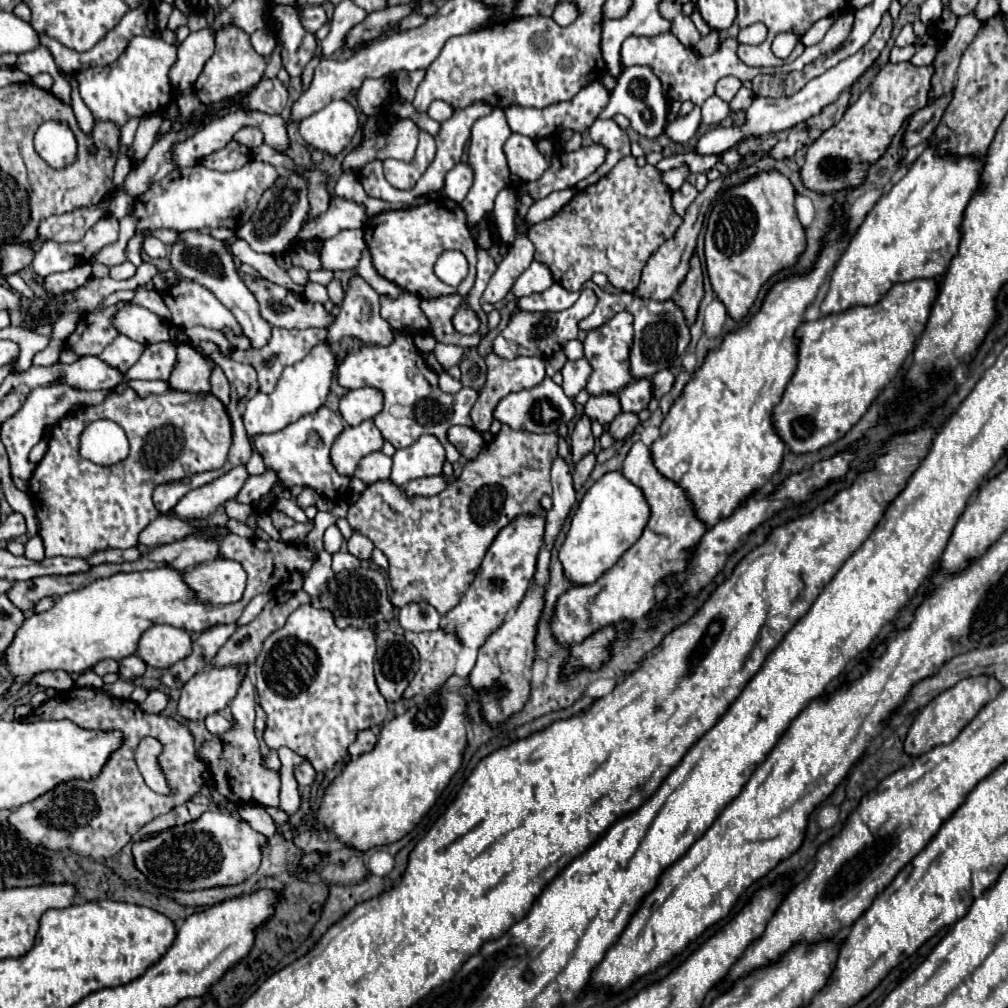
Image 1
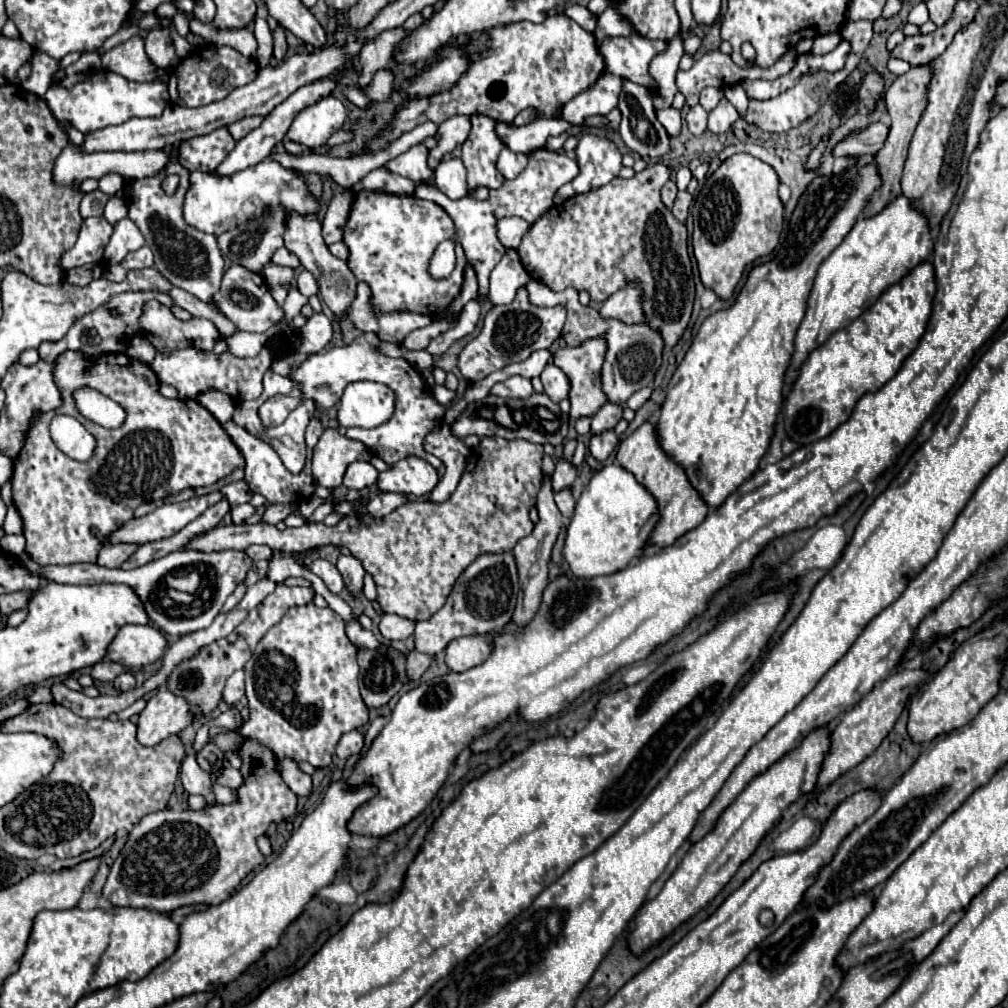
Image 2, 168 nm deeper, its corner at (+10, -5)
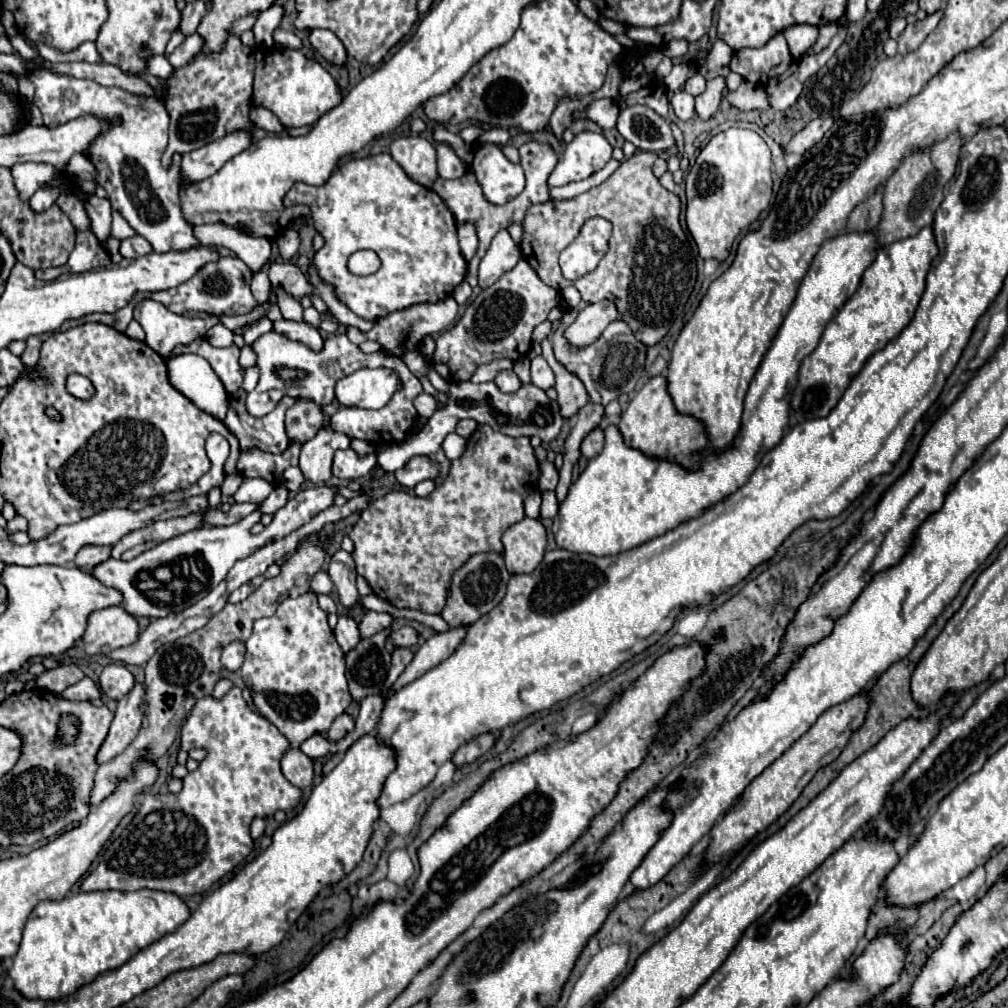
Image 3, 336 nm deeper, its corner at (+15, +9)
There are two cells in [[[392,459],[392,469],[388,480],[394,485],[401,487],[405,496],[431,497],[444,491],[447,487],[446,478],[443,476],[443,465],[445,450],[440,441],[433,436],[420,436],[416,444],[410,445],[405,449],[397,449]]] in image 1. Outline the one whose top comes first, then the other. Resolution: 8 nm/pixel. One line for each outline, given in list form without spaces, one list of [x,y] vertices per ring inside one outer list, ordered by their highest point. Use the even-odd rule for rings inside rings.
[[[420,436],[416,444],[397,449],[392,459],[388,480],[398,487],[405,487],[412,479],[443,475],[445,450],[433,436]]]
[[[443,475],[434,477],[419,477],[419,479],[412,479],[405,487],[402,488],[402,492],[405,496],[414,497],[431,497],[437,495],[441,491],[444,491],[447,487],[446,478]]]

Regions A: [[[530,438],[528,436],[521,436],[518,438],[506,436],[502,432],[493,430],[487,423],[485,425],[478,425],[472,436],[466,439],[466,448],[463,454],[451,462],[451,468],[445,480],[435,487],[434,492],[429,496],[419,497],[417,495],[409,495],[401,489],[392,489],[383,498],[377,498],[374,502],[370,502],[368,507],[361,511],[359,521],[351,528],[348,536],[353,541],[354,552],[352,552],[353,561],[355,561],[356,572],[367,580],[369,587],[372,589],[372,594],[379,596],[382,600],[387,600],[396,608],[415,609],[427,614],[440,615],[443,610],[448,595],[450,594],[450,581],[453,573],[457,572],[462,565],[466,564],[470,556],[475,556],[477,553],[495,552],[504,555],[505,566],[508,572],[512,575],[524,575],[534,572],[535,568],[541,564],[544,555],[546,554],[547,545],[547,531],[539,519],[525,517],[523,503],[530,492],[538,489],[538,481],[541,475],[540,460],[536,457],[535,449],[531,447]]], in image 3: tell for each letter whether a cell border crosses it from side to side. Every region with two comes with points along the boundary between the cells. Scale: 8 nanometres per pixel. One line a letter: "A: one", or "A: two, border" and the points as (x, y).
A: two, border (525, 517), (513, 523), (502, 534), (501, 542), (504, 554)

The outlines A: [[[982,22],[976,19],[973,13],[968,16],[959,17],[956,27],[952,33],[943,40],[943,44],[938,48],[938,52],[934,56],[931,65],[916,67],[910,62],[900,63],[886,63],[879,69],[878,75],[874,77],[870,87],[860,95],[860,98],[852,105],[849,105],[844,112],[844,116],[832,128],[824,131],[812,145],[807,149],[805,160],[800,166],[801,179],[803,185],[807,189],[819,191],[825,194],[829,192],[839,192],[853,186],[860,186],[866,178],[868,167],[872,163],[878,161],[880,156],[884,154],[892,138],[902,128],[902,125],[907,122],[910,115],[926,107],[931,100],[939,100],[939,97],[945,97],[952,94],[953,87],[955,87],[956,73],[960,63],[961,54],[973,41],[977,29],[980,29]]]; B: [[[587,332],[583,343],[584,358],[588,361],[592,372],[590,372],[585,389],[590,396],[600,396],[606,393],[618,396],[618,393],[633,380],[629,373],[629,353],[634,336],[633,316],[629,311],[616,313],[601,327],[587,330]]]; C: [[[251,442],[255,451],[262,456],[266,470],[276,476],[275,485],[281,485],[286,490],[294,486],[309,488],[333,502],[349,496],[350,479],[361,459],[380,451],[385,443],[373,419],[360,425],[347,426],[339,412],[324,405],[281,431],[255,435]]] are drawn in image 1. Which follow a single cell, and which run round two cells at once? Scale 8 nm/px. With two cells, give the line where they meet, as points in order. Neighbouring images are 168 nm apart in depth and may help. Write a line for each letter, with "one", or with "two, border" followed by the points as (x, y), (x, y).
A: two, border (931, 65), (932, 75), (929, 80), (927, 93), (930, 100)
B: one
C: two, border (346, 425), (332, 442), (329, 448), (329, 459), (332, 466), (340, 474), (350, 478)

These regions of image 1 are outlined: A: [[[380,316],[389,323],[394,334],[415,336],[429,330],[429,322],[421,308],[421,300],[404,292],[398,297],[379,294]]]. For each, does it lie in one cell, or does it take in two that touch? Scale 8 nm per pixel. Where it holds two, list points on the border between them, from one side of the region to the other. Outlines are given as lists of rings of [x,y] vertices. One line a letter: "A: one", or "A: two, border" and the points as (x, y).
A: one

